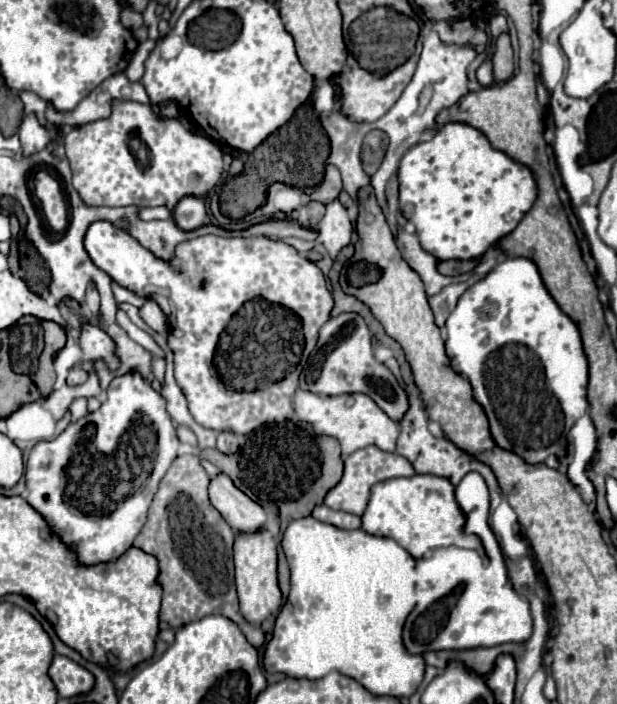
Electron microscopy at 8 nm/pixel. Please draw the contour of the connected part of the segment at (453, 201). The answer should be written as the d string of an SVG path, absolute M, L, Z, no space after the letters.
M460 122L444 124L430 142L420 142L410 148L400 162L398 180L400 204L416 206L410 222L416 226L422 248L426 248L426 252L438 260L480 258L492 244L508 236L518 226L536 200L536 182L532 172L504 152L494 150L482 132Z

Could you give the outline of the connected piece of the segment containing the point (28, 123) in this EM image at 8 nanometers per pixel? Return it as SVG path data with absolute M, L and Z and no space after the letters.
M24 114L22 124L18 128L18 136L22 144L22 156L32 156L52 142L50 130L38 122L36 114Z

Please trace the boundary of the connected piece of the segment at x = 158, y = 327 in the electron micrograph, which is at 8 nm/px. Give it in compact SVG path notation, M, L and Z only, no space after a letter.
M146 300L144 306L140 308L140 318L142 318L150 328L154 328L156 332L160 332L160 334L166 334L166 332L168 332L166 316L164 316L164 312L160 310L160 306L158 306L156 302Z

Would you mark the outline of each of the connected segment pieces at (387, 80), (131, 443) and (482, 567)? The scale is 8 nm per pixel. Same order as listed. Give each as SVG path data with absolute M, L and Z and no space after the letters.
M414 54L406 64L398 66L394 72L390 72L388 76L384 78L376 78L372 76L370 72L358 68L358 62L350 56L346 60L346 68L344 72L340 72L338 76L332 76L330 82L332 84L338 84L342 94L340 94L340 112L352 120L352 122L374 122L378 120L380 116L384 116L392 106L394 102L400 98L400 94L404 92L404 88L408 86L408 82L412 80L414 76L414 70L416 70L416 62L418 62L418 54Z
M138 372L114 378L108 400L88 416L70 424L54 440L38 442L26 462L26 502L48 522L50 530L76 552L80 564L102 564L122 556L146 524L148 508L158 484L178 456L178 436L166 412L166 400Z
M470 472L460 480L460 484L456 486L456 502L466 514L466 532L480 536L484 552L450 546L450 548L436 548L434 556L426 560L416 560L416 568L414 568L416 570L416 606L408 614L404 632L402 632L404 648L410 654L424 654L424 652L438 652L438 650L492 648L492 646L506 644L506 642L528 640L532 632L532 616L530 616L528 600L512 588L508 580L508 572L506 572L504 554L500 550L500 544L494 532L490 530L488 488L482 476L478 476L478 472Z

